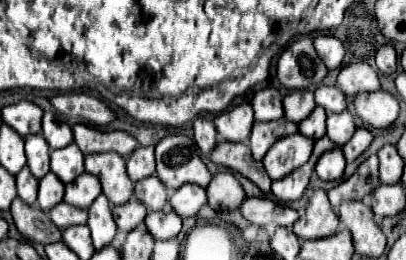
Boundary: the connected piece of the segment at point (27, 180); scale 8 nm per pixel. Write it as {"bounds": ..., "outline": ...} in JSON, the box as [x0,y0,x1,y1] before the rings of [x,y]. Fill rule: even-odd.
{"bounds":[16,166,38,206],"outline":[[[24,166],[20,170],[20,174],[16,176],[16,190],[18,190],[18,198],[22,202],[26,202],[28,206],[36,204],[36,192],[38,192],[38,180],[34,180],[34,176],[30,174],[28,166]]]}

